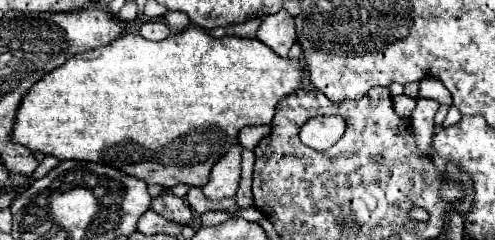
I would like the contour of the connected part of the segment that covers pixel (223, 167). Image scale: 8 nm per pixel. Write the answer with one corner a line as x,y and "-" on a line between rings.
234,146
226,156
222,156
214,164
208,184
200,188
206,200
218,202
218,200
234,198
240,182
240,152
242,152
242,146

